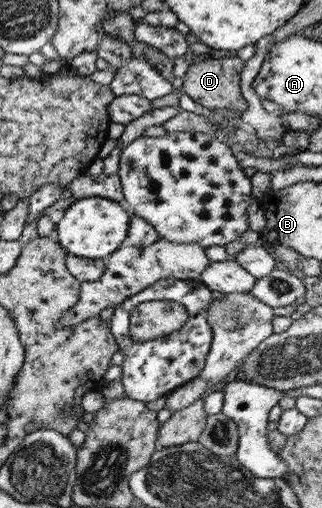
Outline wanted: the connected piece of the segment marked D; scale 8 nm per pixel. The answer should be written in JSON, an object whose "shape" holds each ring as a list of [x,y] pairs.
{"shape":[[[201,56],[193,59],[193,63],[187,68],[186,75],[182,77],[181,91],[187,101],[194,101],[210,110],[233,109],[243,113],[248,105],[240,94],[240,73],[245,62],[237,56],[233,58],[209,58]]]}

